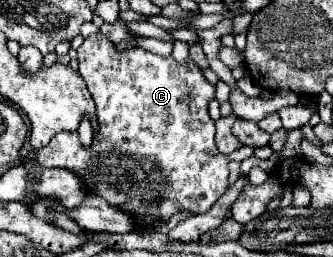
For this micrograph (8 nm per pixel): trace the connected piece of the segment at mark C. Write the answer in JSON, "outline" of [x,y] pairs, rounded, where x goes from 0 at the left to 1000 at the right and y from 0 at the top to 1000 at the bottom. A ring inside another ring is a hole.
{"outline":[[[309,132],[255,148],[231,187],[231,233],[237,288],[291,405],[297,529],[279,545],[273,576],[249,576],[231,514],[171,521],[117,584],[117,638],[129,654],[213,654],[243,669],[243,685],[273,708],[285,747],[321,786],[369,817],[393,817],[441,872],[465,864],[465,848],[508,848],[526,817],[586,817],[586,833],[622,825],[682,739],[682,646],[706,607],[664,599],[646,568],[646,467],[622,436],[628,389],[646,381],[646,335],[610,304],[604,265],[574,233],[532,249],[514,218],[483,226],[429,187],[351,195]]]}

